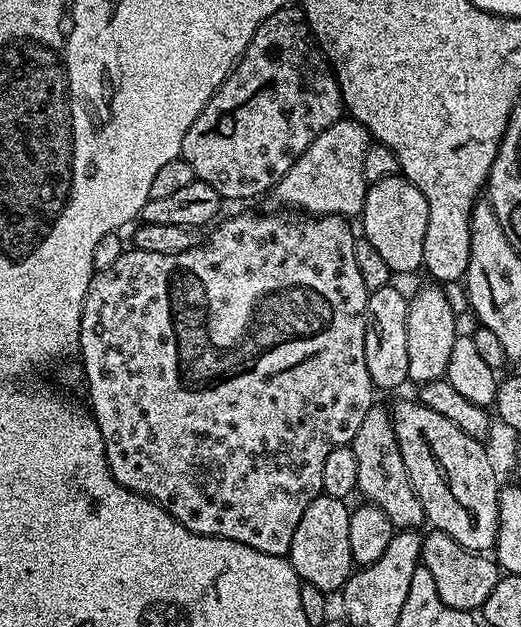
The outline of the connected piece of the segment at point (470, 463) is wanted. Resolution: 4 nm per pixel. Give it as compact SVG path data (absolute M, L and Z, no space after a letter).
M402 400L391 407L392 428L424 428L428 440L432 442L442 464L446 466L450 478L462 478L464 484L456 484L456 480L450 480L452 490L462 492L458 500L464 502L476 514L476 522L478 522L478 530L447 530L445 534L454 538L468 552L489 553L495 547L497 540L500 508L494 508L494 506L500 506L502 486L498 482L498 476L490 456L484 448L486 446L476 439L470 442L468 437L464 438L460 434L458 428L454 430L454 422L447 421L442 414L435 413L434 410L430 410L418 400L412 400Z

